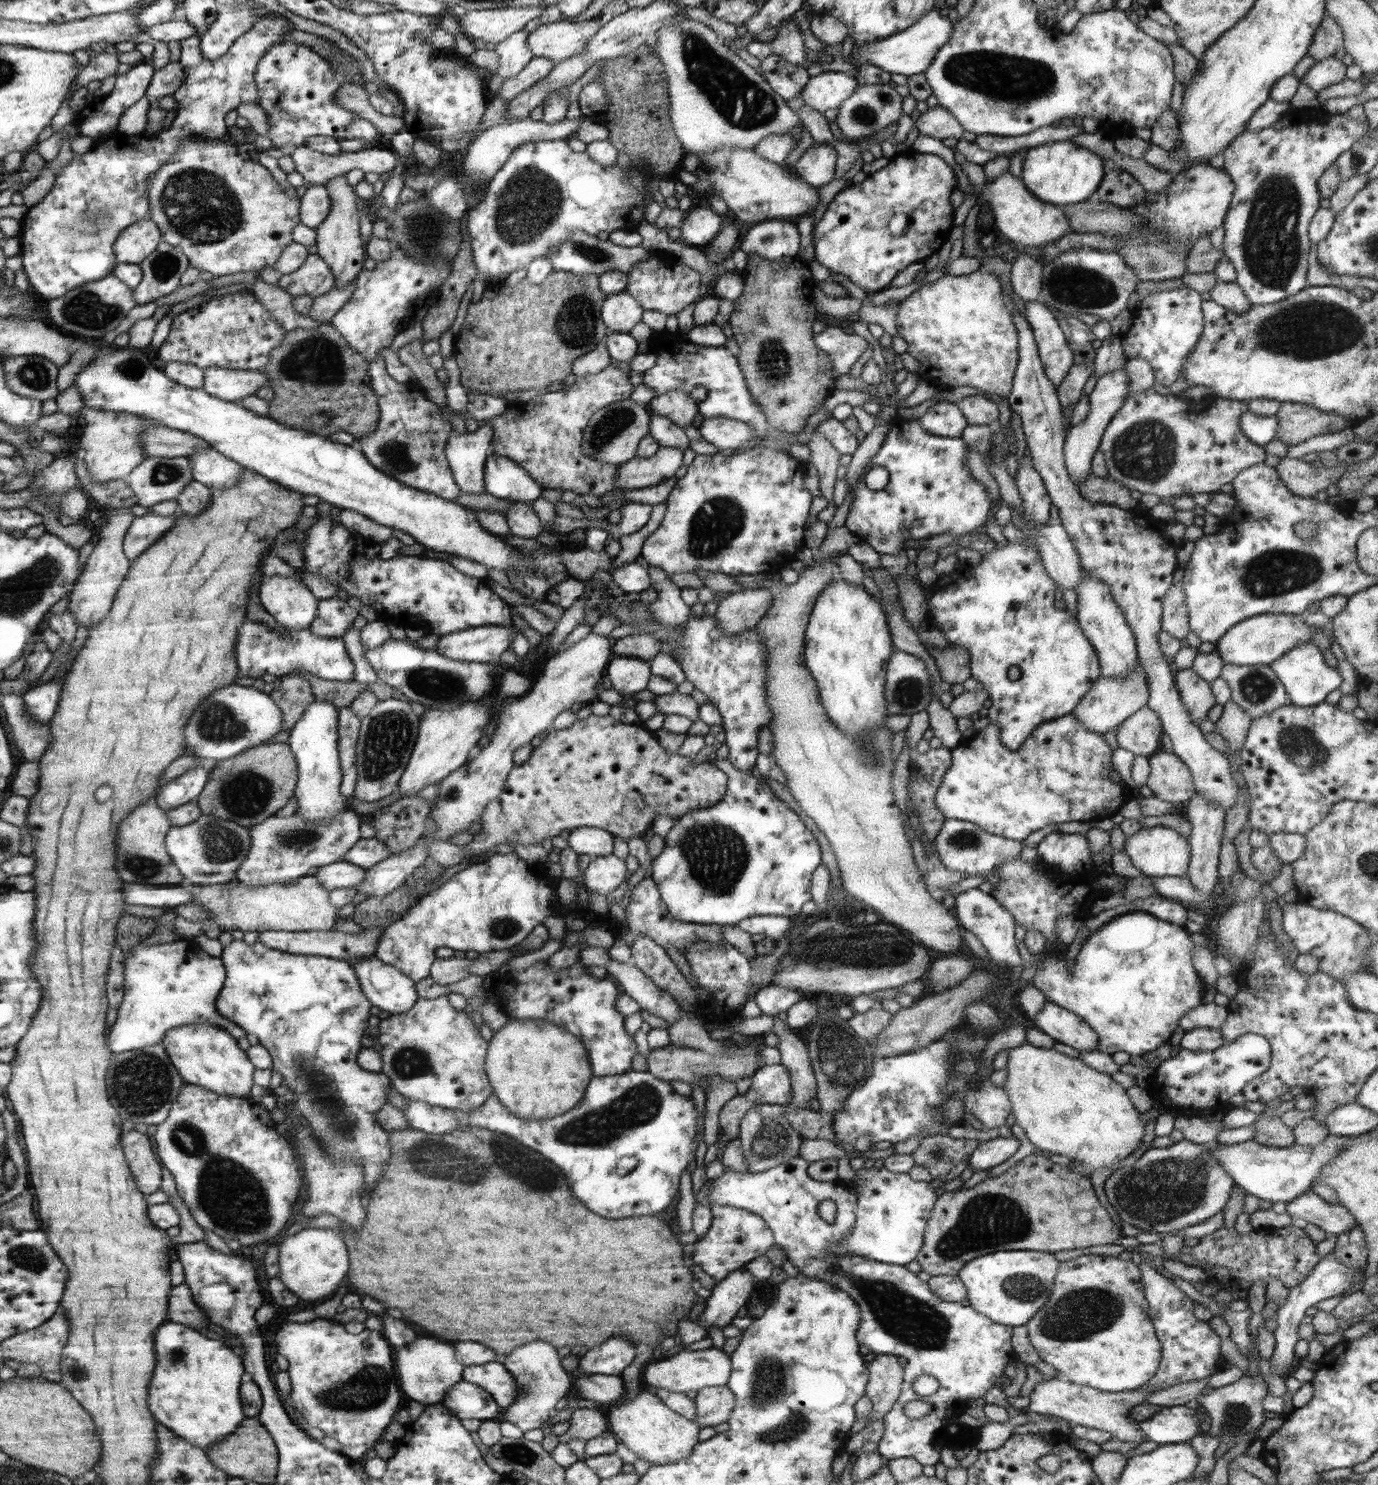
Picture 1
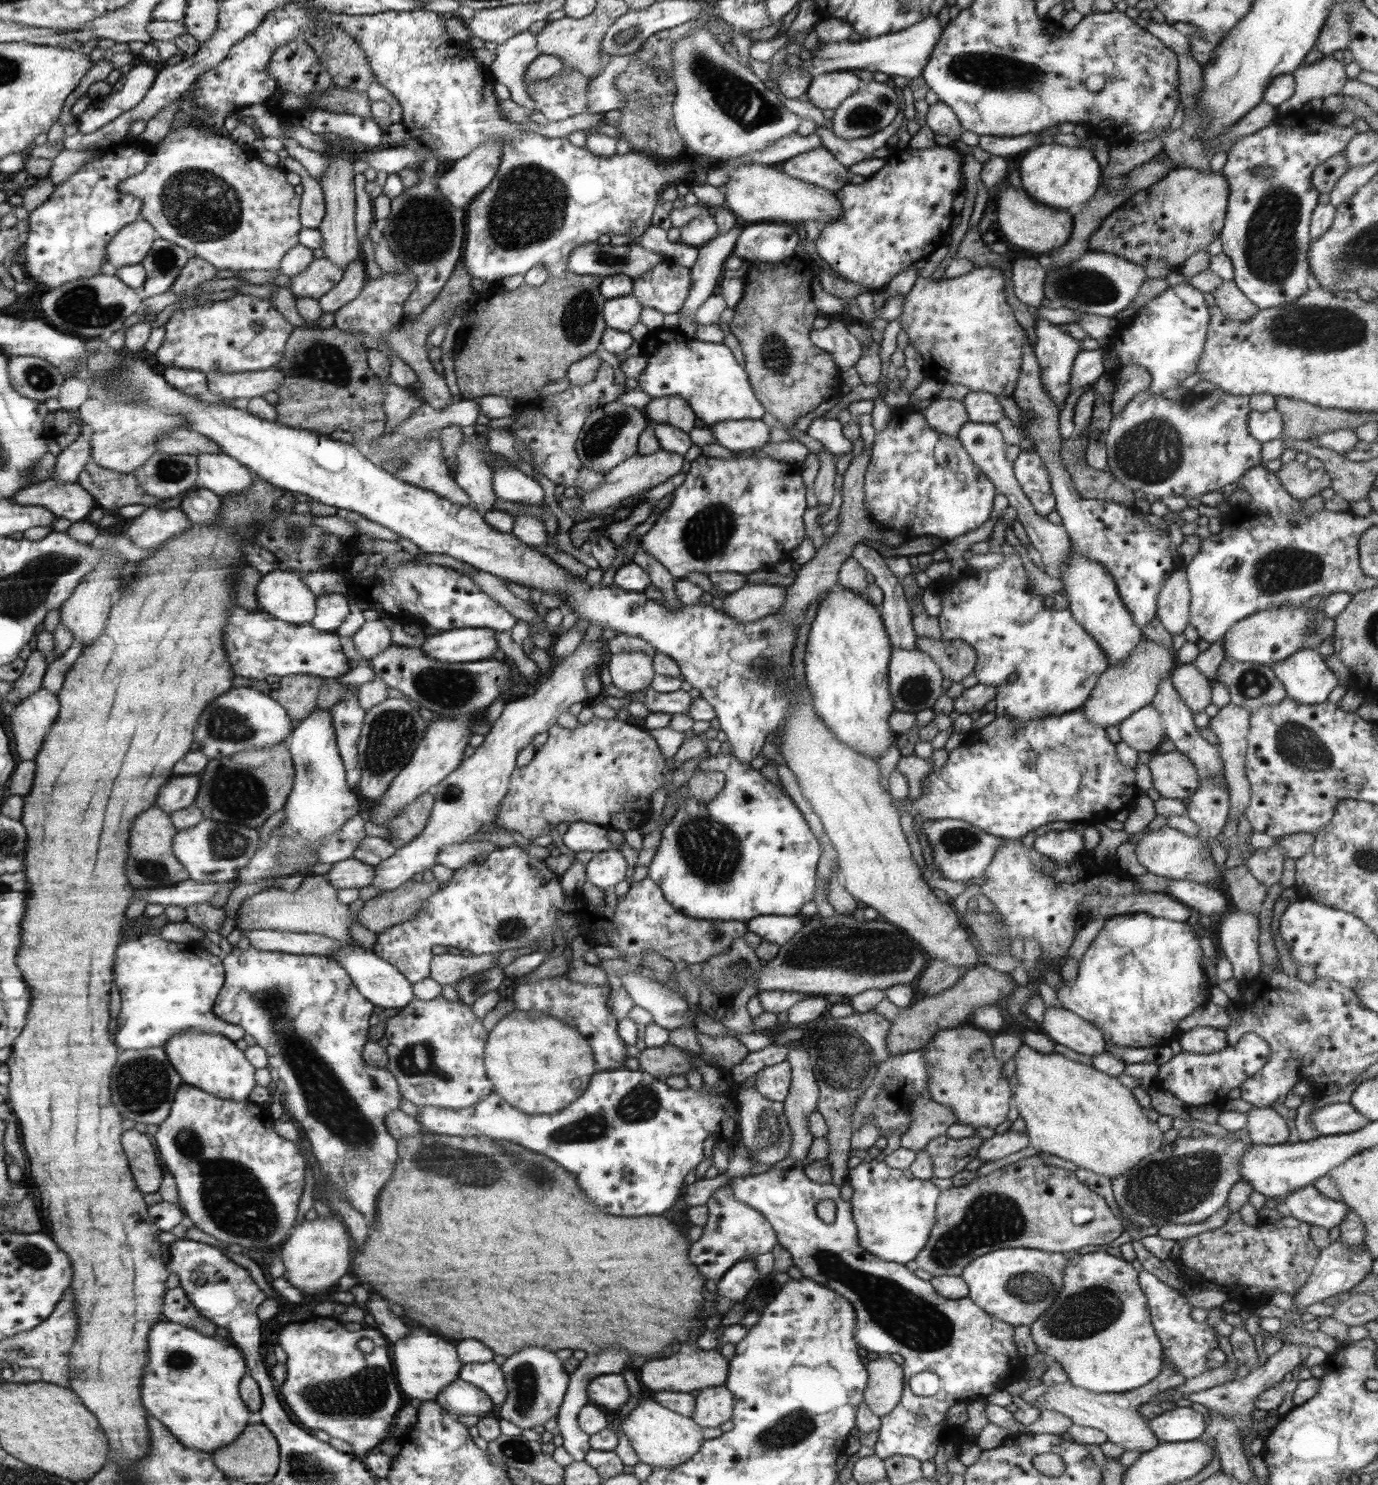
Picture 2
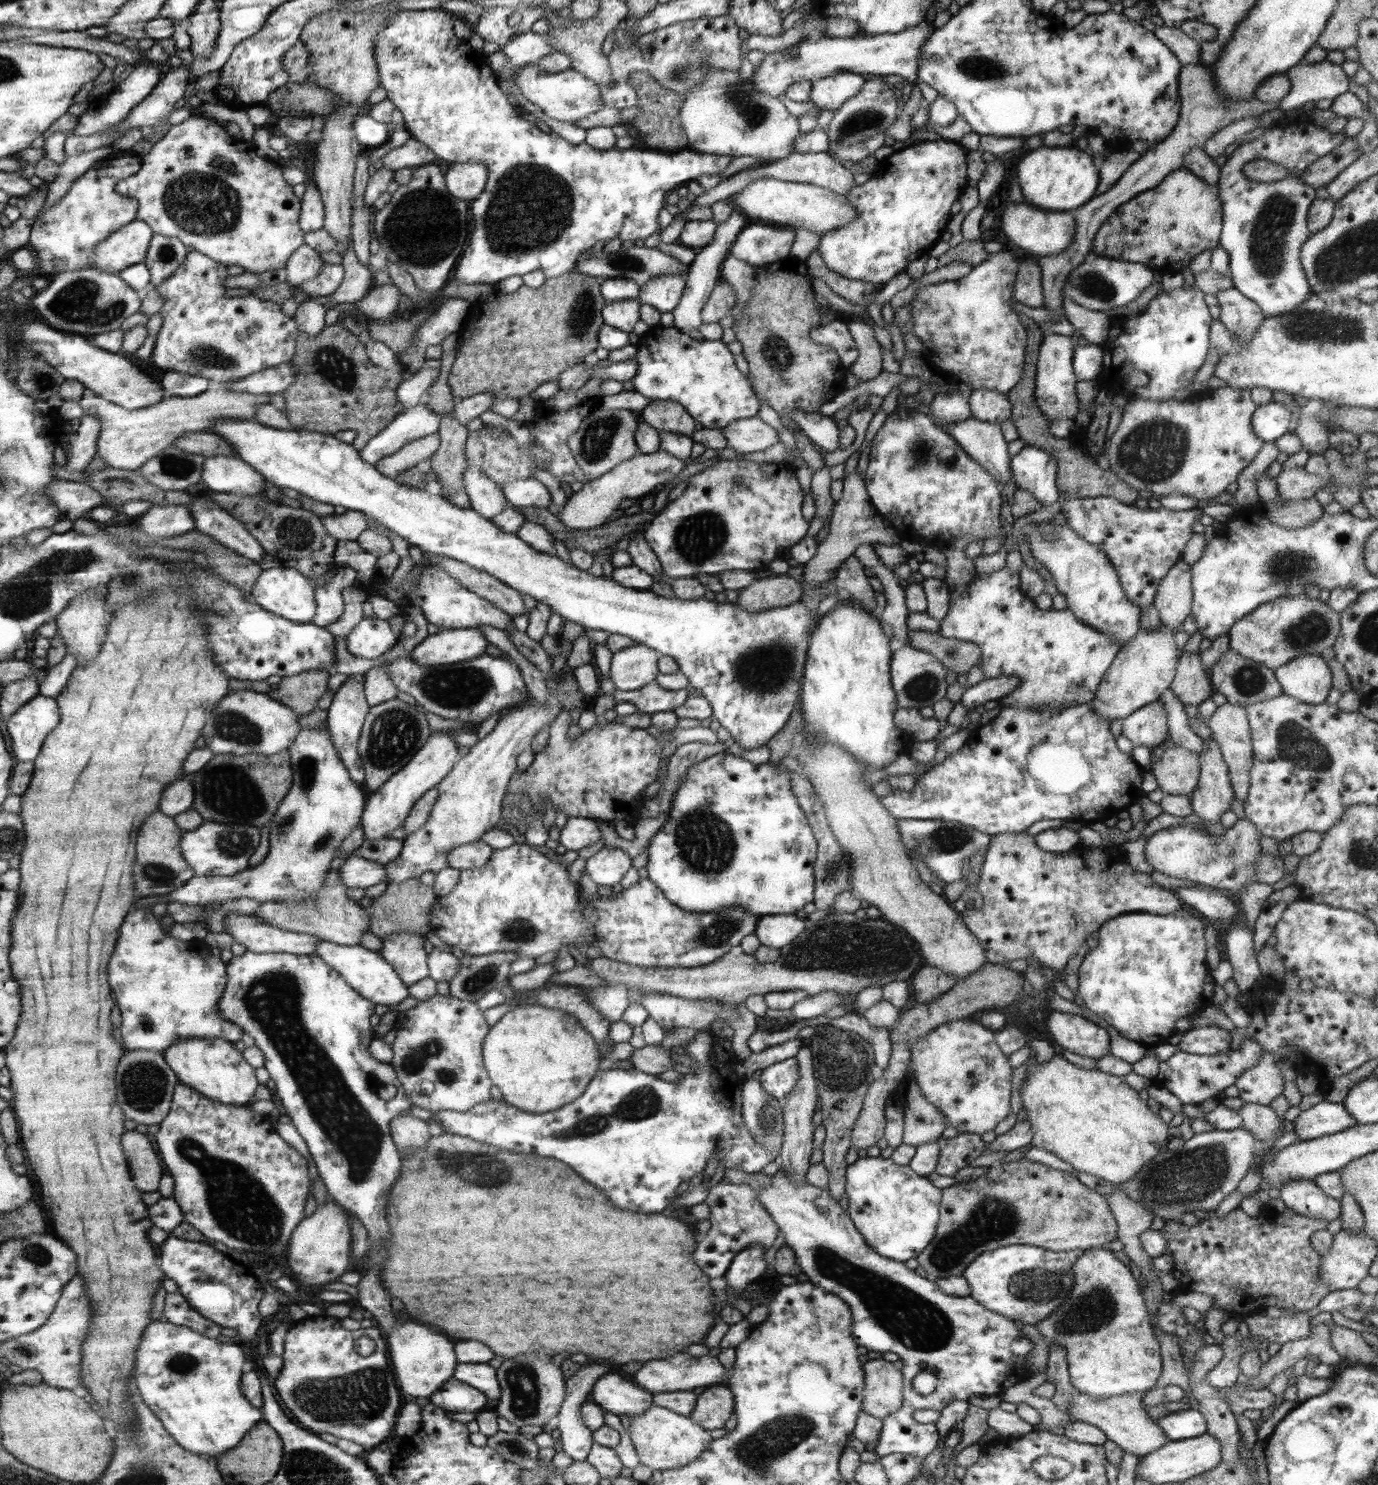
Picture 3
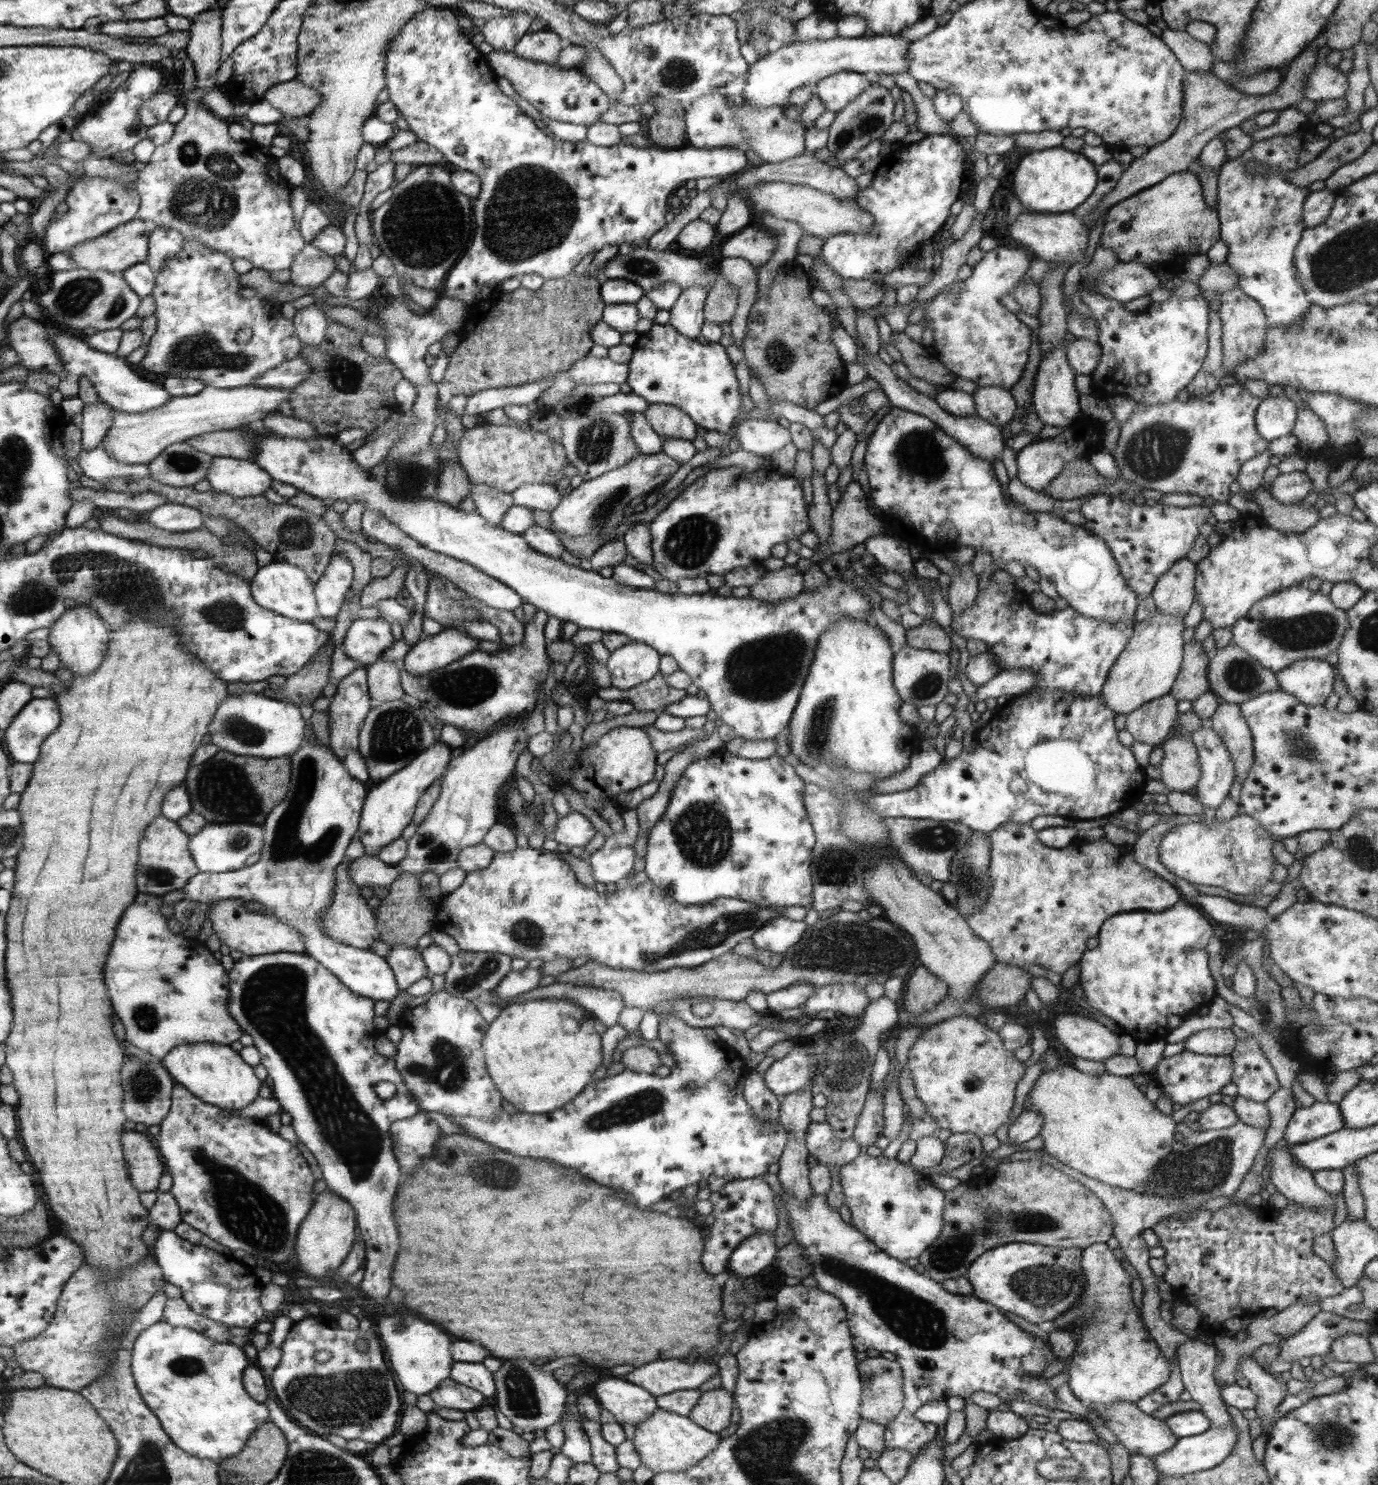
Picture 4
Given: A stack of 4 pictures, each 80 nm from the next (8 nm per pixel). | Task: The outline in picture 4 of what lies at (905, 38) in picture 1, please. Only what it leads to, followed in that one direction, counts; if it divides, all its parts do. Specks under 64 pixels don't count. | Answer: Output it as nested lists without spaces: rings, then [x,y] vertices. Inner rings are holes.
[[[899,34],[791,42],[749,66],[746,85],[741,96],[747,100],[747,104],[756,108],[784,107],[789,102],[790,93],[807,89],[812,90],[811,93],[814,94],[817,82],[837,72],[859,72],[868,75],[906,72],[906,51],[911,42],[912,40],[906,40]]]

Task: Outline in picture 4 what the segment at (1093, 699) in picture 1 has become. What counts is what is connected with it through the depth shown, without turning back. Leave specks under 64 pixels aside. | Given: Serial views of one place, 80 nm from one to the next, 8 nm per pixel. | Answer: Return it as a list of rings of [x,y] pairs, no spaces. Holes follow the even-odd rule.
[[[1157,610],[1150,620],[1136,624],[1134,635],[1107,674],[1106,683],[1100,692],[1100,698],[1104,700],[1106,707],[1116,714],[1130,714],[1140,706],[1171,692],[1182,667],[1185,644],[1182,633],[1186,629],[1184,618],[1185,616],[1168,616],[1168,613]]]

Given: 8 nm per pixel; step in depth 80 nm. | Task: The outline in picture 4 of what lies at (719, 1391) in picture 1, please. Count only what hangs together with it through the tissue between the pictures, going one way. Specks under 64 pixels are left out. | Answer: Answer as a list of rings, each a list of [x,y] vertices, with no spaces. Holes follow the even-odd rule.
[[[721,1386],[714,1390],[701,1393],[696,1406],[693,1406],[690,1417],[702,1428],[710,1432],[722,1432],[730,1426],[732,1408],[735,1406],[733,1393]]]

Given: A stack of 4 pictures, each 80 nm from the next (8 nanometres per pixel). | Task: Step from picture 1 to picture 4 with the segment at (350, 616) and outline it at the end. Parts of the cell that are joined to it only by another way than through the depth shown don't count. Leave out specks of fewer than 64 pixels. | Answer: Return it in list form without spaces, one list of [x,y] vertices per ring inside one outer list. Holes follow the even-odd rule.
[[[335,548],[329,566],[316,583],[317,607],[320,609],[318,616],[322,619],[334,620],[344,601],[346,592],[351,588],[353,581],[353,564],[346,557],[338,555]]]

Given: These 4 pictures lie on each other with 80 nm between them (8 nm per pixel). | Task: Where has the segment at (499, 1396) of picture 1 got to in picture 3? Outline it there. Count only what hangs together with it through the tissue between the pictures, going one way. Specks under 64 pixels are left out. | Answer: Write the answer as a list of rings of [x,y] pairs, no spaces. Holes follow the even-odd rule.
[[[462,1363],[457,1364],[454,1371],[453,1379],[465,1382],[465,1384],[472,1385],[474,1388],[481,1389],[493,1404],[500,1396],[500,1384],[497,1380],[497,1372],[488,1366],[489,1363],[472,1364]]]

